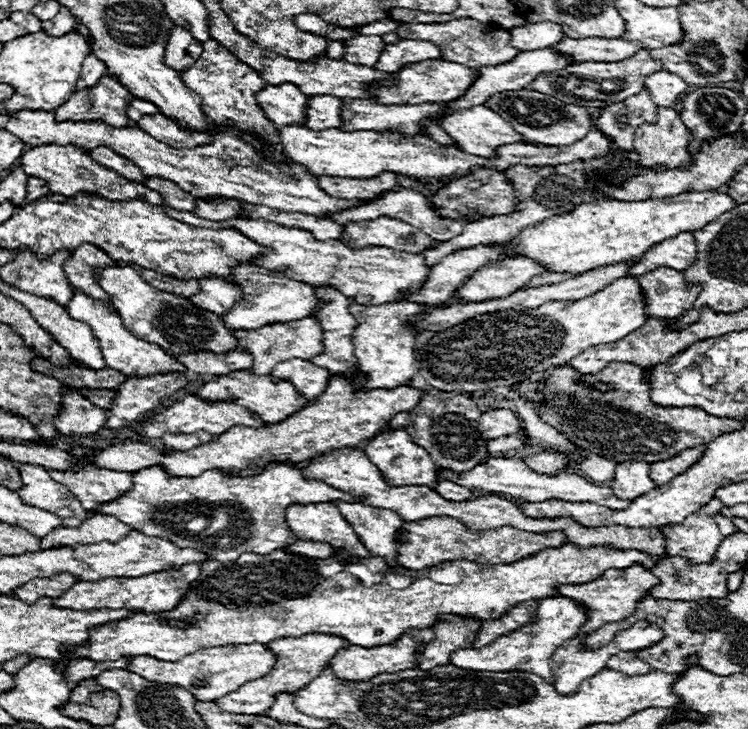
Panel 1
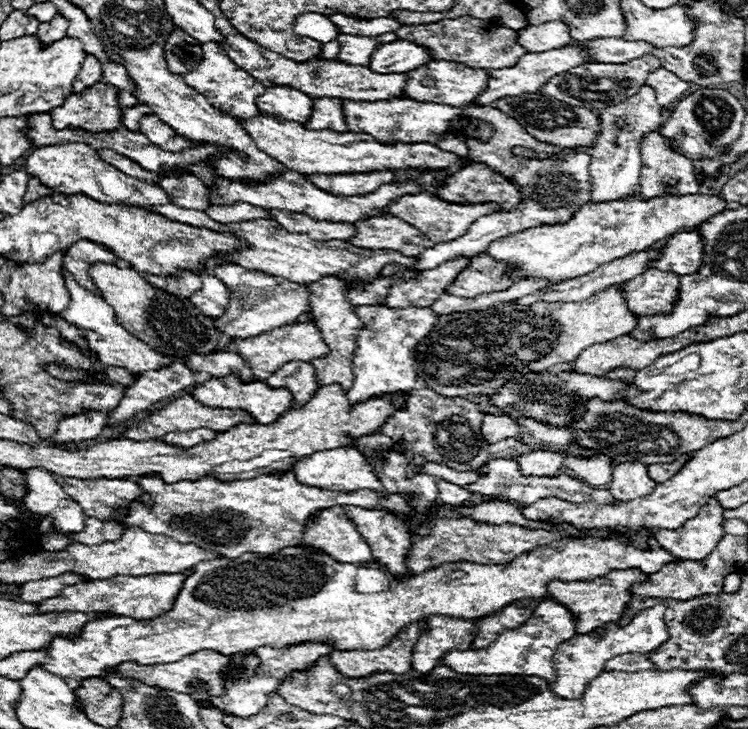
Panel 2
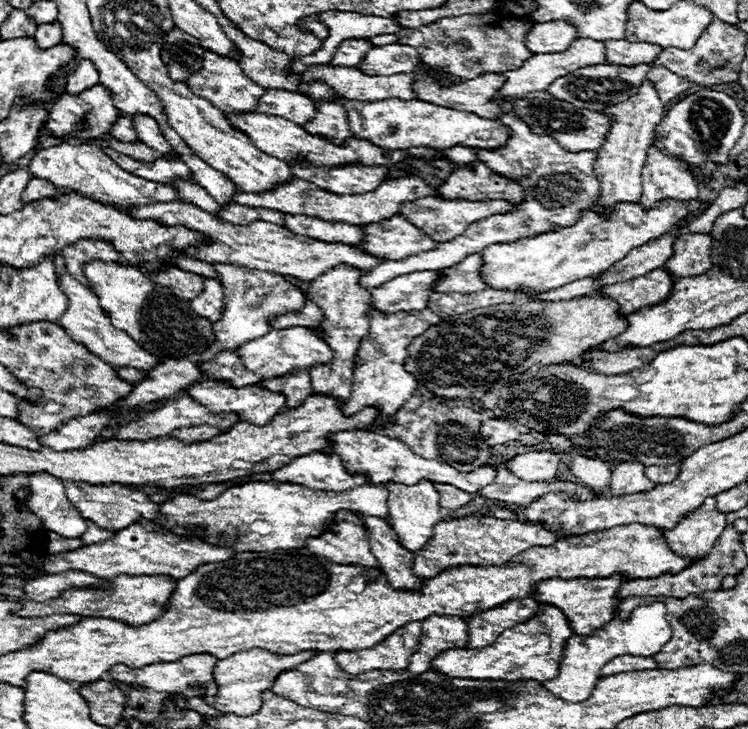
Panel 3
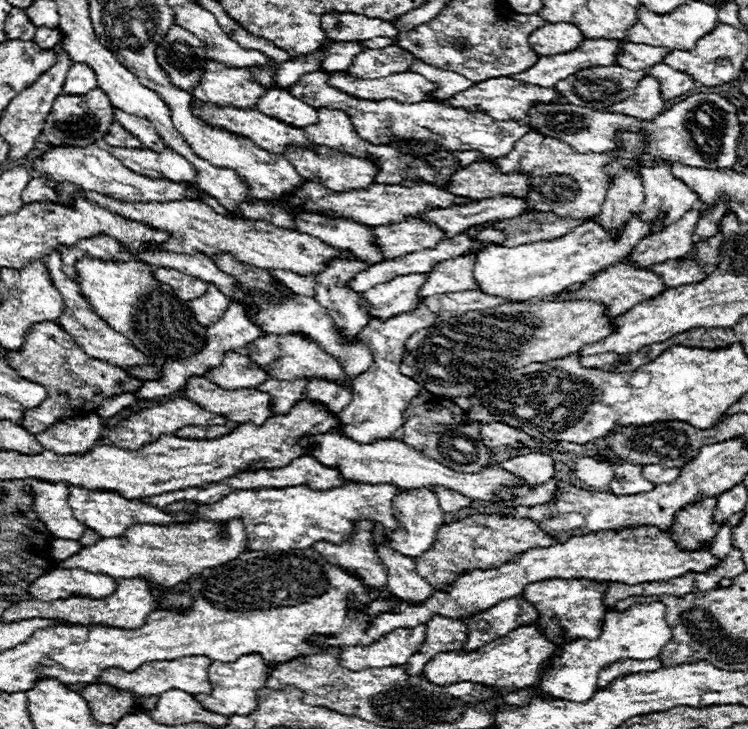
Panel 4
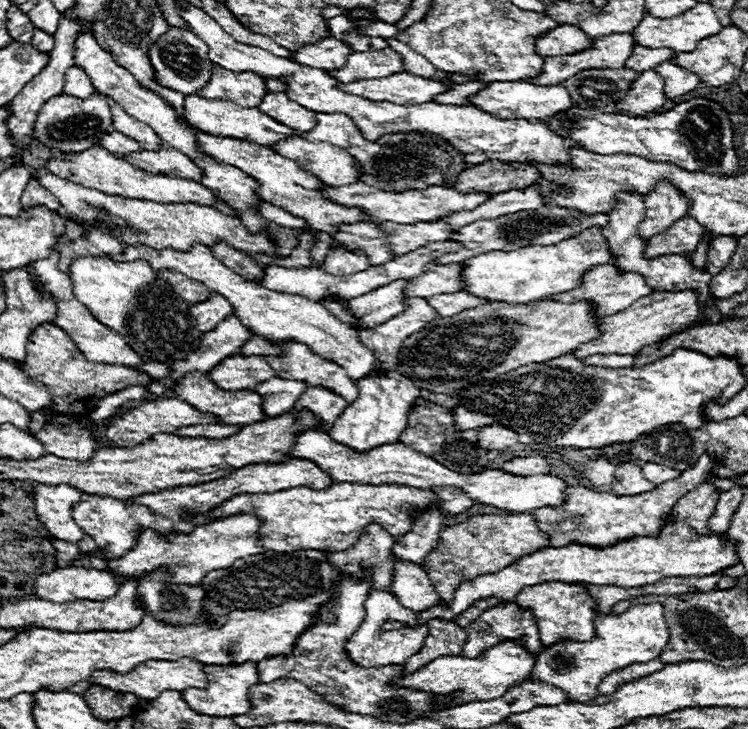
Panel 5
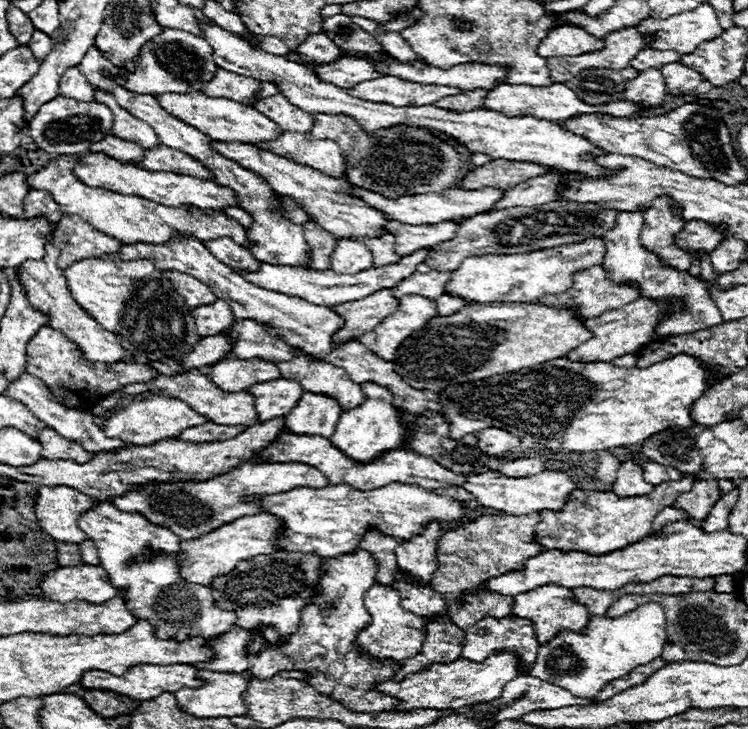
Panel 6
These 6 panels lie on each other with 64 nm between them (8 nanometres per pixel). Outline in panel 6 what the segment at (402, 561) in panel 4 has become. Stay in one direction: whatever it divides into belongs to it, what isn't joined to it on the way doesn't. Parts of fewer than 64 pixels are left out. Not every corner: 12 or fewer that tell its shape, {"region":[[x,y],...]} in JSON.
{"region":[[402,570],[394,588],[402,608],[420,618],[444,618],[446,600],[430,586],[412,586]]}

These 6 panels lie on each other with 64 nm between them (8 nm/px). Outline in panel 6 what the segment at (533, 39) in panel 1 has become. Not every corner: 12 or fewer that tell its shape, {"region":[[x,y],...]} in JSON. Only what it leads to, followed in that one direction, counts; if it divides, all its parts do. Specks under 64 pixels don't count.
{"region":[[560,26],[540,42],[538,54],[578,56],[604,48],[582,28]]}

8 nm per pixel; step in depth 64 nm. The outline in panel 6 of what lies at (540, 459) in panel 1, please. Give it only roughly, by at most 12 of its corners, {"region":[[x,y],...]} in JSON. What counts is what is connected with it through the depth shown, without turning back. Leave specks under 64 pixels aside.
{"region":[[538,458],[504,462],[498,472],[512,478],[532,476],[544,470]]}

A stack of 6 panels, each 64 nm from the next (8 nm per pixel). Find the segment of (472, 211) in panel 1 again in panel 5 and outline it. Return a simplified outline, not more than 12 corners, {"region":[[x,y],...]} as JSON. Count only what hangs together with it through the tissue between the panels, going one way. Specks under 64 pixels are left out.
{"region":[[488,160],[458,174],[460,192],[526,188],[530,164]]}

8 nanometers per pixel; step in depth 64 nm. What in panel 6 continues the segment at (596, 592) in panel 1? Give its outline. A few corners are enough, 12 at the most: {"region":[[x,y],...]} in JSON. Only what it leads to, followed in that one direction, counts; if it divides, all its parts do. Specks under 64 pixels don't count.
{"region":[[562,586],[514,596],[512,614],[532,620],[540,644],[584,630],[588,610]]}

